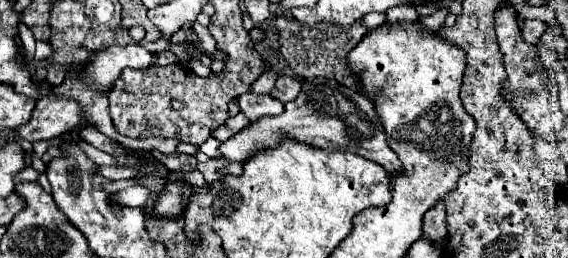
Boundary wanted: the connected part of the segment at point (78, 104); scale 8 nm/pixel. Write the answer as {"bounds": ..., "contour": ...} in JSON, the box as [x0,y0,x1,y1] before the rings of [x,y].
{"bounds":[19,44,153,142],"contour":[[[129,44],[129,46],[109,46],[107,50],[103,50],[99,56],[93,56],[91,64],[87,64],[81,72],[69,72],[65,76],[65,82],[55,88],[53,94],[43,96],[41,100],[37,100],[35,112],[31,116],[31,120],[25,126],[19,126],[19,138],[27,140],[27,142],[37,142],[37,140],[51,140],[55,136],[61,136],[65,132],[69,132],[69,128],[81,126],[81,124],[91,124],[95,126],[99,132],[103,132],[105,136],[119,140],[123,138],[115,126],[113,120],[109,116],[109,102],[107,102],[107,94],[113,86],[113,82],[121,76],[121,72],[125,68],[147,68],[153,60],[153,54],[143,50],[143,46],[139,44]]]}

